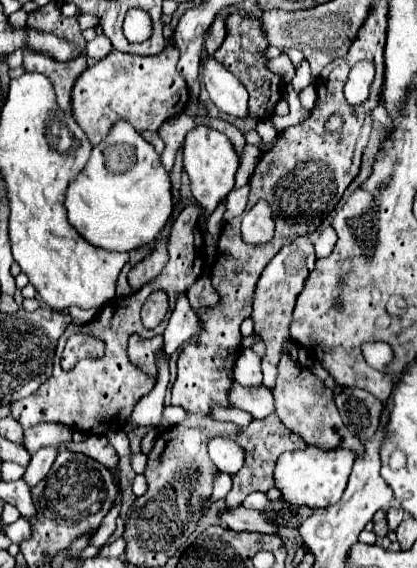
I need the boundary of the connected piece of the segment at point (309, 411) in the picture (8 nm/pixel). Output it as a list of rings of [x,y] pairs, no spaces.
[[[281,357],[277,367],[279,367],[279,375],[277,375],[277,381],[273,387],[277,417],[291,431],[299,433],[305,439],[305,443],[309,443],[309,445],[317,445],[321,449],[347,447],[347,449],[353,449],[357,455],[361,455],[363,445],[343,425],[341,415],[333,401],[333,389],[327,389],[327,385],[319,377],[315,377],[307,367],[301,367],[293,357]]]

